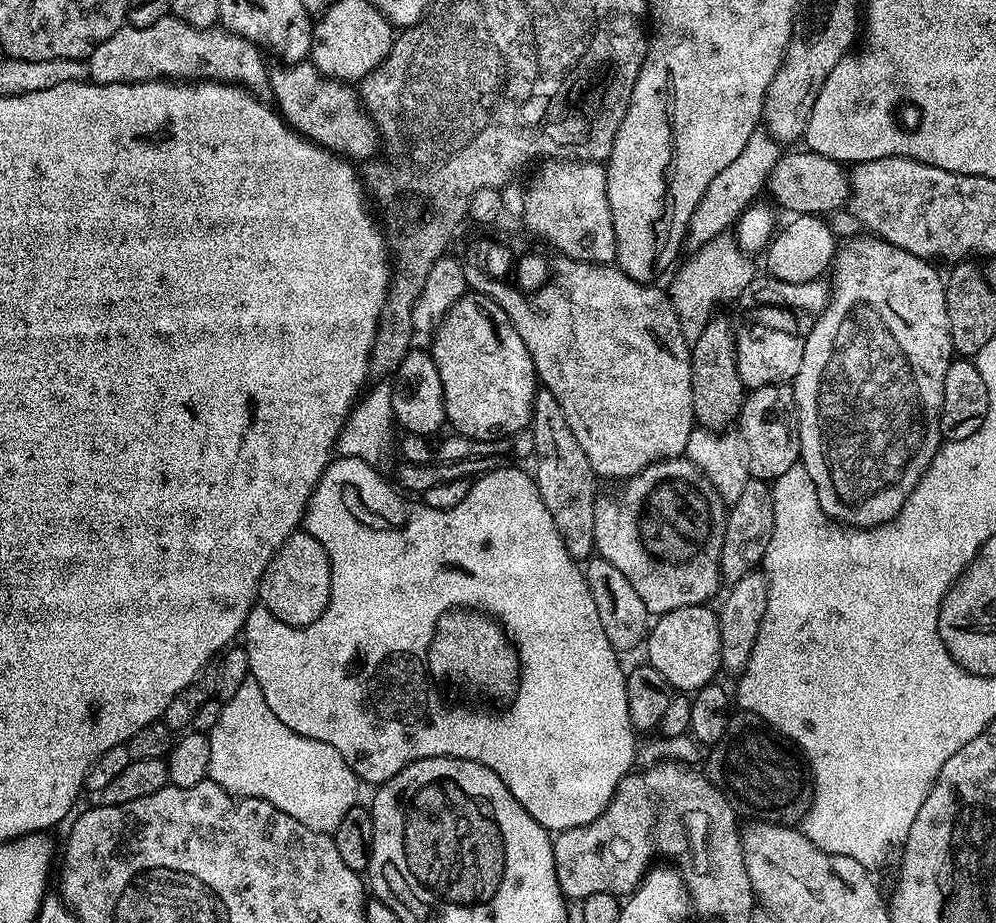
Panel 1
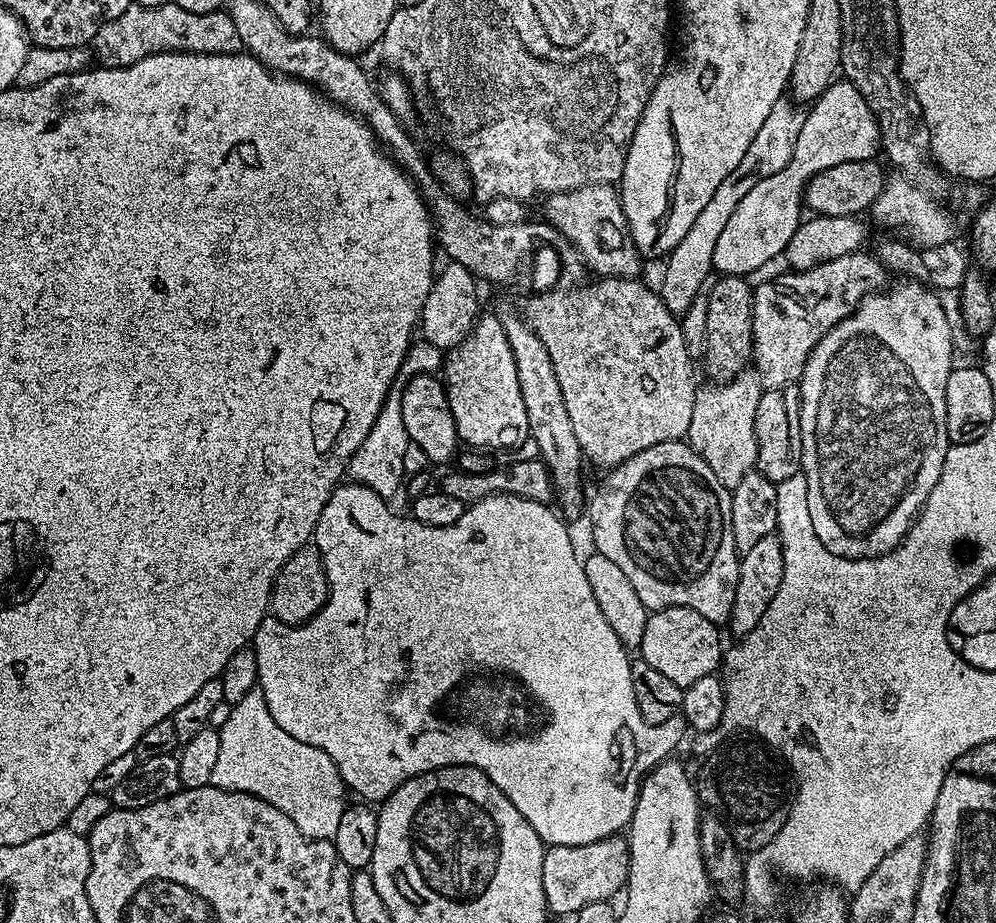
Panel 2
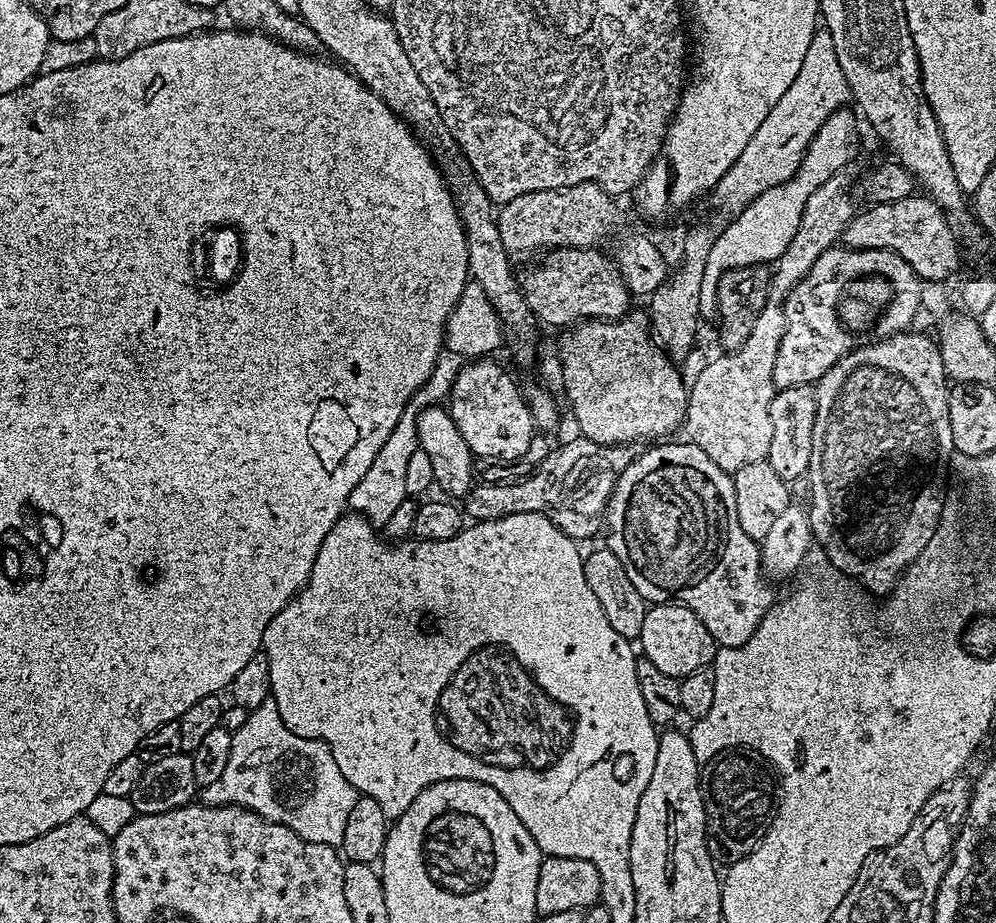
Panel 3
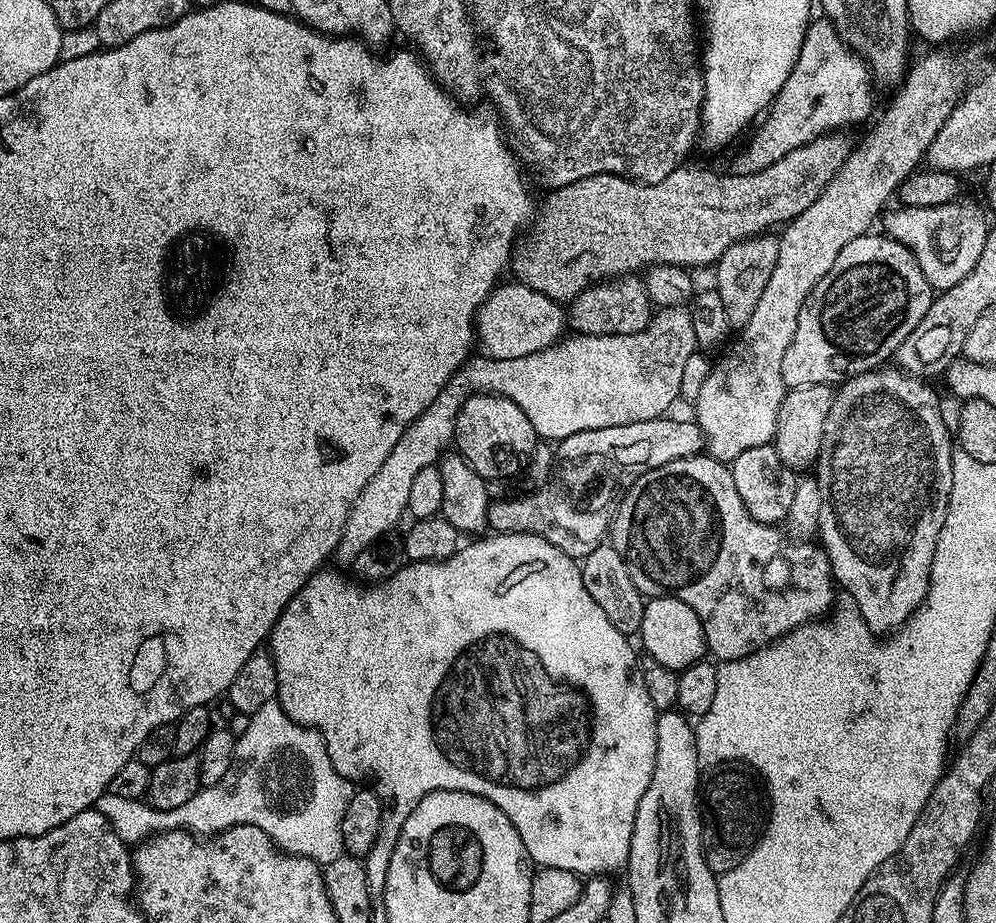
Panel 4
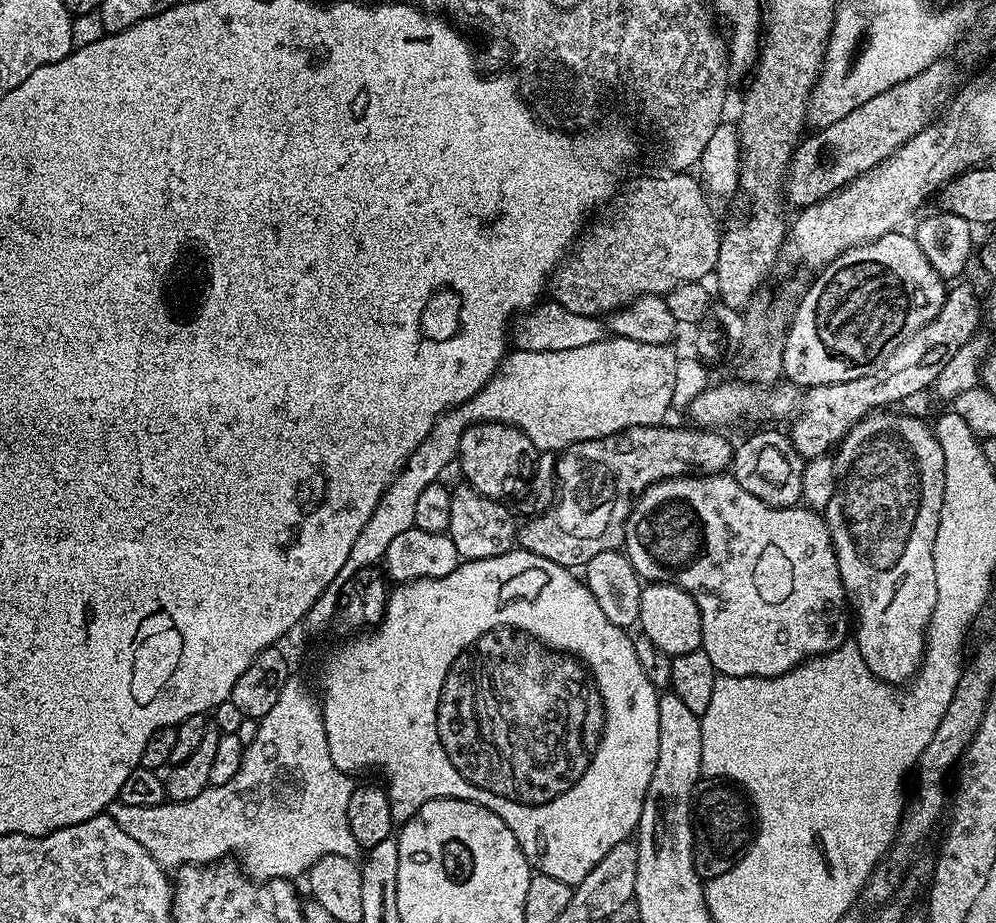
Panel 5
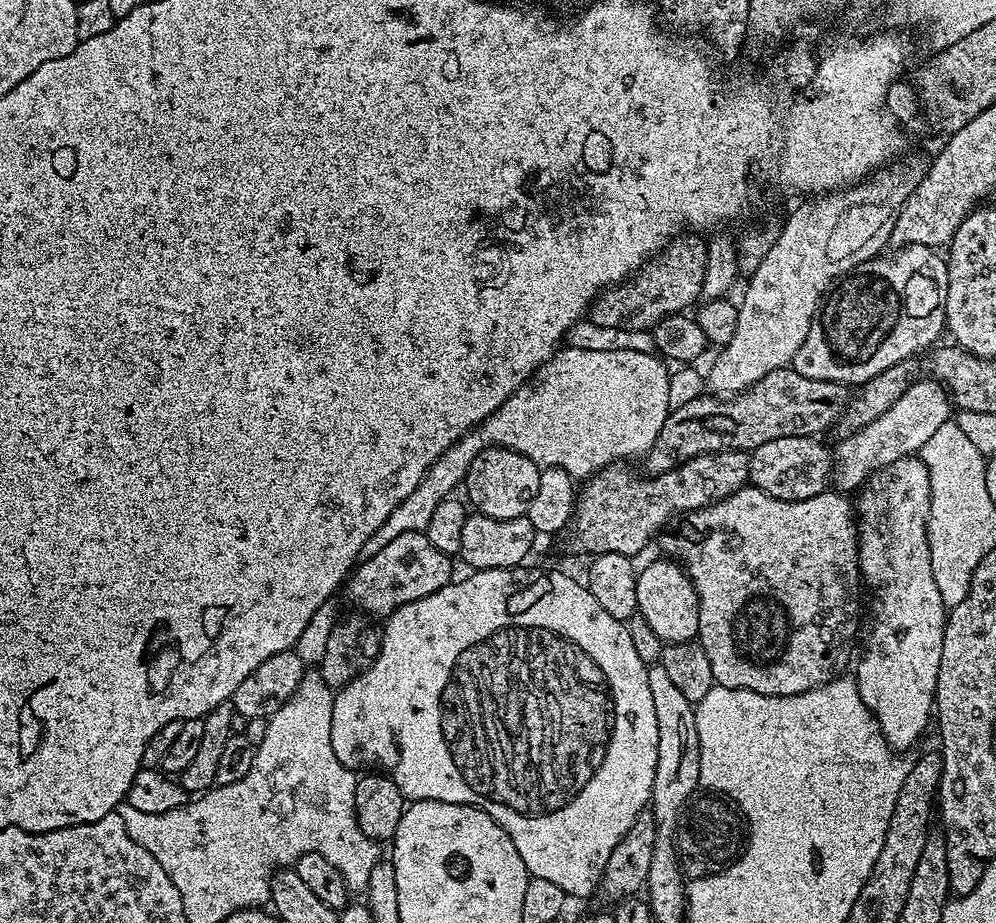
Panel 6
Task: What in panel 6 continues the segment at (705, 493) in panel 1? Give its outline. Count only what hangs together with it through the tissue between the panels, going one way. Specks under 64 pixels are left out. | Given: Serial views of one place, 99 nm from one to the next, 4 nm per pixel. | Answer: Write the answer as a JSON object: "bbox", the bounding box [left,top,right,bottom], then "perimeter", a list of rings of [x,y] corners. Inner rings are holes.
{"bbox":[663,486,862,696],"perimeter":[[[745,486],[730,493],[725,500],[720,500],[717,504],[707,504],[705,508],[687,513],[675,525],[676,532],[669,531],[663,537],[664,548],[669,552],[665,553],[687,572],[700,599],[698,642],[706,650],[706,658],[710,658],[710,670],[714,674],[716,684],[738,690],[754,690],[763,696],[797,696],[810,691],[811,688],[820,688],[843,673],[840,671],[847,666],[848,659],[850,659],[849,664],[853,659],[852,639],[855,638],[856,627],[860,624],[862,577],[856,545],[856,522],[853,501],[836,490],[825,490],[814,498],[805,500],[779,500],[762,490]]]}

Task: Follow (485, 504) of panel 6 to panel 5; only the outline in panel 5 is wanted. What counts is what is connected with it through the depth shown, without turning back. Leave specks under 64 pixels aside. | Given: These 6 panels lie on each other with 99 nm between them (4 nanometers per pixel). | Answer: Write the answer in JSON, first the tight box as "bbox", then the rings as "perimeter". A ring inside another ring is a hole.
{"bbox":[458,424,538,502],"perimeter":[[[473,424],[462,434],[462,442],[458,453],[458,465],[460,472],[465,476],[467,487],[478,490],[480,494],[491,500],[501,502],[511,501],[511,496],[516,496],[527,489],[532,476],[536,472],[536,457],[538,449],[522,430],[513,427],[512,424]]]}

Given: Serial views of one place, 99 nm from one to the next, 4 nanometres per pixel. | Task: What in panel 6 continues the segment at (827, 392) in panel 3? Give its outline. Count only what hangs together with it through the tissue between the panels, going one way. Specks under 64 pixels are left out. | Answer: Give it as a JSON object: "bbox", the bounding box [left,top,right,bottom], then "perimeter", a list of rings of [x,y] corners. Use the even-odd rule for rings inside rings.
{"bbox":[854,455,946,750],"perimeter":[[[915,455],[903,456],[901,460],[890,462],[885,468],[873,472],[854,500],[860,574],[867,591],[869,588],[876,599],[872,604],[872,621],[868,624],[864,649],[861,652],[859,649],[855,661],[854,679],[858,694],[862,694],[862,702],[866,702],[878,722],[880,733],[894,750],[910,747],[928,724],[930,726],[936,702],[938,662],[942,662],[946,606],[942,602],[942,594],[938,594],[938,582],[934,582],[934,566],[930,566],[928,519],[931,497],[928,467],[919,455]]]}

